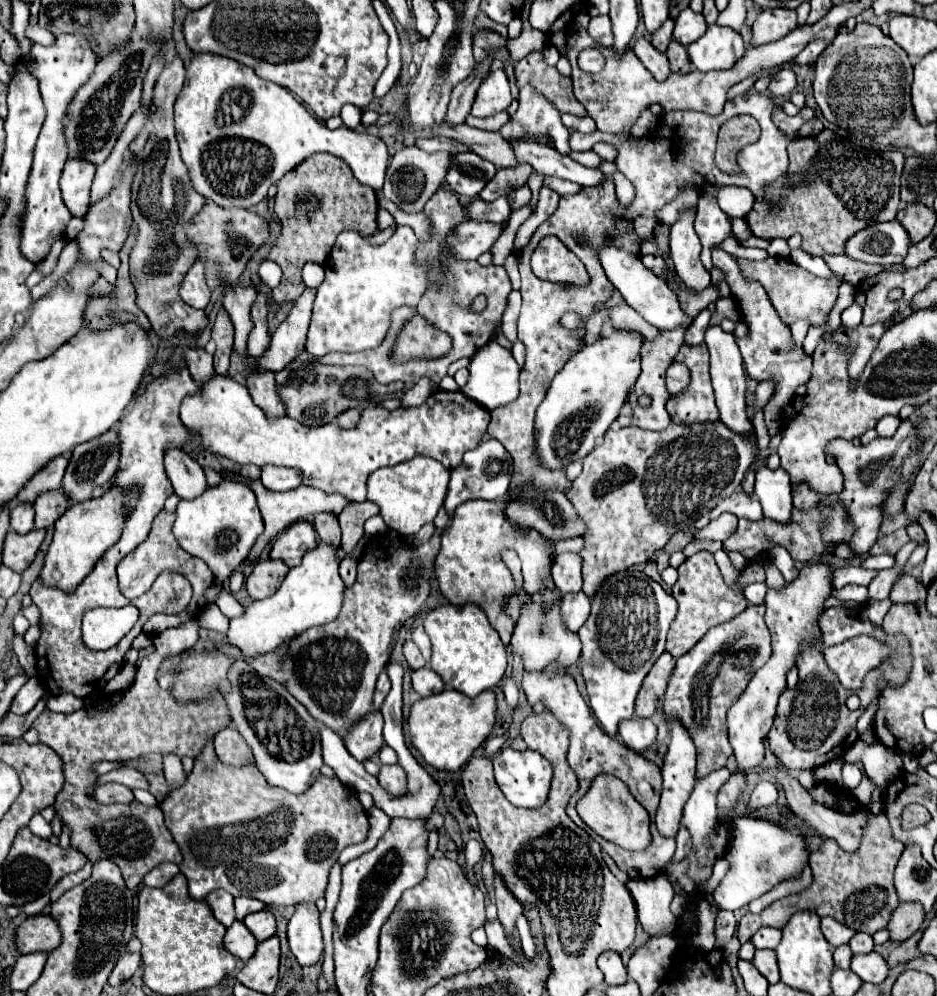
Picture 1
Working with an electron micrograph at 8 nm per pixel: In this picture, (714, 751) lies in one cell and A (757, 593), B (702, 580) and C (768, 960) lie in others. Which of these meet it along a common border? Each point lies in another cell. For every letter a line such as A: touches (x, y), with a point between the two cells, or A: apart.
A: touches (755, 604)
B: touches (708, 630)
C: apart

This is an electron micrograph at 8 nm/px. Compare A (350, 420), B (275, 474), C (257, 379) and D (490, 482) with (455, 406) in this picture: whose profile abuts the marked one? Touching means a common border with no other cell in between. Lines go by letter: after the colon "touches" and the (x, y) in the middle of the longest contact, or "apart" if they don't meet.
A: touches (350, 427)
B: touches (288, 467)
C: touches (261, 407)
D: touches (468, 450)

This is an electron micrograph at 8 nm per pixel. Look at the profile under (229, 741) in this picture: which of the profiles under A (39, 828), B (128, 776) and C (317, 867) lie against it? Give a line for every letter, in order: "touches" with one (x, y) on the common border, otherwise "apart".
A: apart
B: apart
C: touches (222, 761)

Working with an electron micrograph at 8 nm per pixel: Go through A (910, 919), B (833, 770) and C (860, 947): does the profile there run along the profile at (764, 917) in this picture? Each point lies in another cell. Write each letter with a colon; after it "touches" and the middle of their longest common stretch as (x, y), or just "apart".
A: touches (890, 914)
B: touches (830, 782)
C: touches (865, 932)

